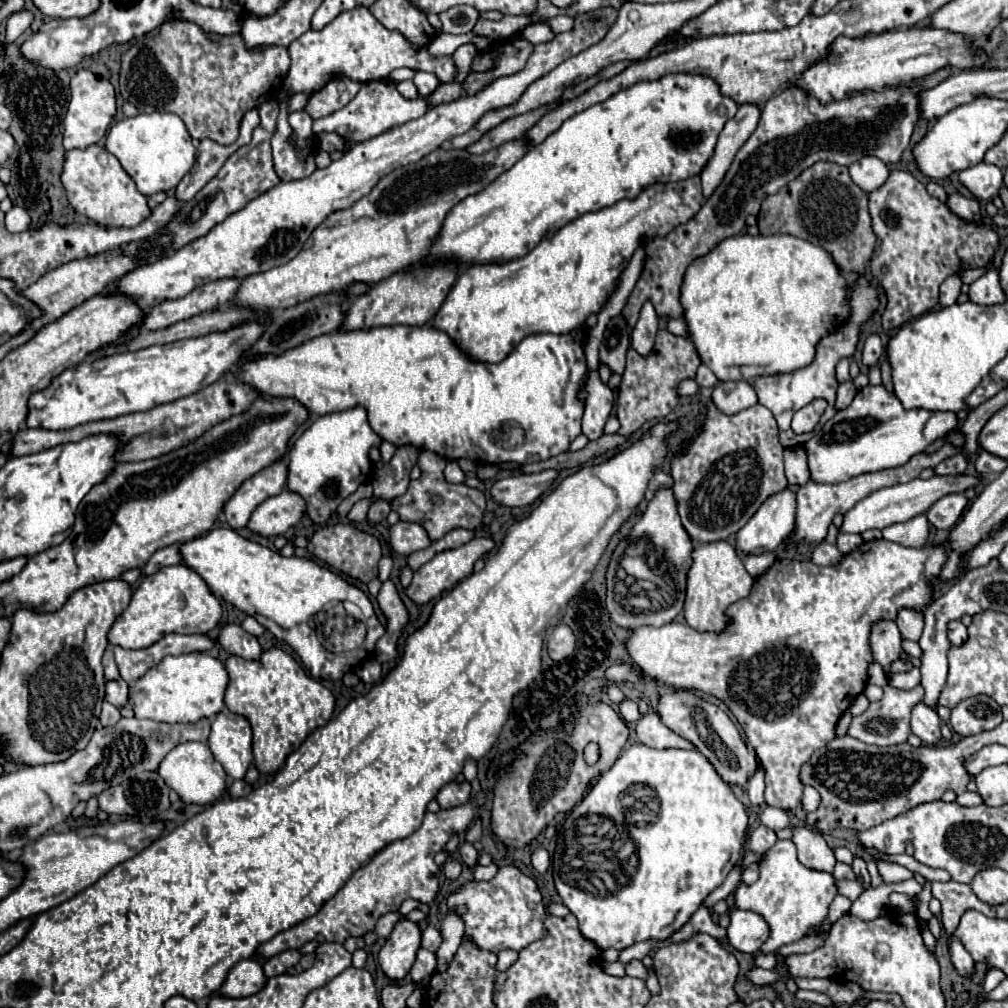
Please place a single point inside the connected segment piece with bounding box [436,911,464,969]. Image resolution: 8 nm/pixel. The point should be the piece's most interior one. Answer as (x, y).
(452, 927)

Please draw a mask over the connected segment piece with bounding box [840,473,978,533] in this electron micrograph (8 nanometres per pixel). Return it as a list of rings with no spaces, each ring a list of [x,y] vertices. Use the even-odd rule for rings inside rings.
[[[934,475],[930,479],[912,479],[908,483],[902,485],[892,485],[880,491],[874,491],[872,495],[868,495],[866,499],[862,499],[858,505],[854,505],[854,509],[850,509],[844,515],[844,523],[840,527],[840,531],[846,533],[862,533],[866,529],[884,529],[888,525],[894,523],[902,523],[908,521],[916,515],[922,515],[930,509],[932,503],[936,503],[940,497],[950,495],[950,493],[962,493],[968,487],[976,487],[978,485],[978,477],[976,475]]]

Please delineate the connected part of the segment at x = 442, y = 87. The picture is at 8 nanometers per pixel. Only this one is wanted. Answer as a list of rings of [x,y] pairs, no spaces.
[[[444,83],[438,85],[438,87],[427,97],[434,106],[441,103],[451,102],[461,97],[462,84],[461,83]]]

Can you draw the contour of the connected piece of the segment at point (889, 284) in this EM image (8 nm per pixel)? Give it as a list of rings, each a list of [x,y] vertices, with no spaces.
[[[894,169],[886,183],[868,195],[868,209],[876,233],[870,271],[888,297],[882,313],[886,331],[934,309],[938,287],[948,275],[966,267],[986,267],[998,249],[998,235],[992,229],[956,217],[946,203],[928,195],[926,187],[906,171]]]

